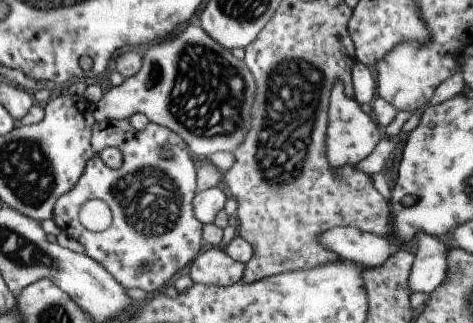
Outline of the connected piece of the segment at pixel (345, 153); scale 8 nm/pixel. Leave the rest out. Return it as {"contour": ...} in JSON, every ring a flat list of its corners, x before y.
{"contour":[[339,82,334,85,329,98,326,136,325,153,329,163,336,167,345,164,360,164,375,151,382,139,376,123,366,113,362,112,361,105,353,97,344,94,343,86]]}

